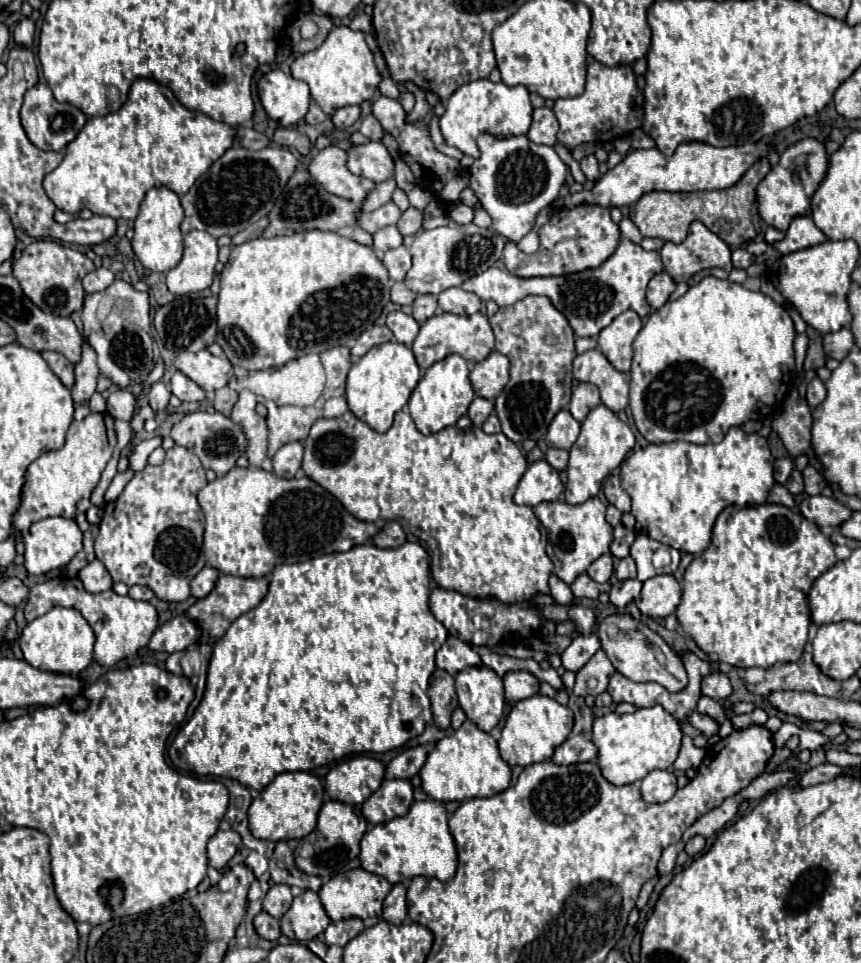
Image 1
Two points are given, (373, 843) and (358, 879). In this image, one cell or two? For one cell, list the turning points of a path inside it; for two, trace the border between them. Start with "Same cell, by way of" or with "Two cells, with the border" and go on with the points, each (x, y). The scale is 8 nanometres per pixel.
Two cells, with the border (361, 867), (368, 872), (372, 872), (372, 874), (383, 876), (393, 885)

